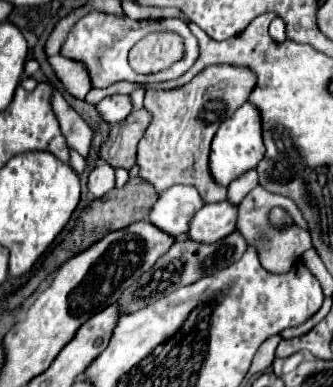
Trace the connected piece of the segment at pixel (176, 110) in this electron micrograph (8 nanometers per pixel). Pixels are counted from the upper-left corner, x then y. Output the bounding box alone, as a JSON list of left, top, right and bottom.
[136,64,256,204]

